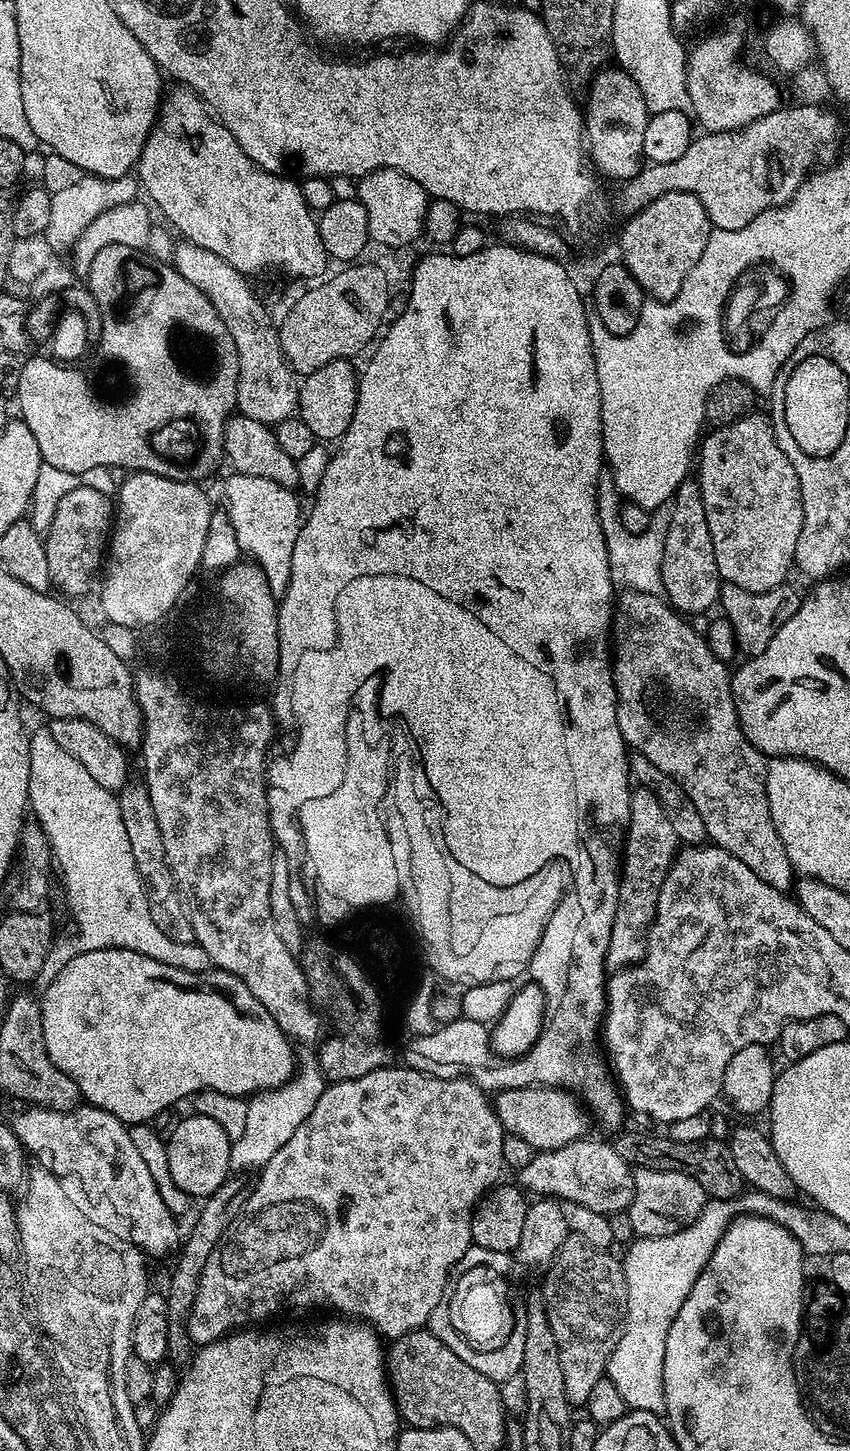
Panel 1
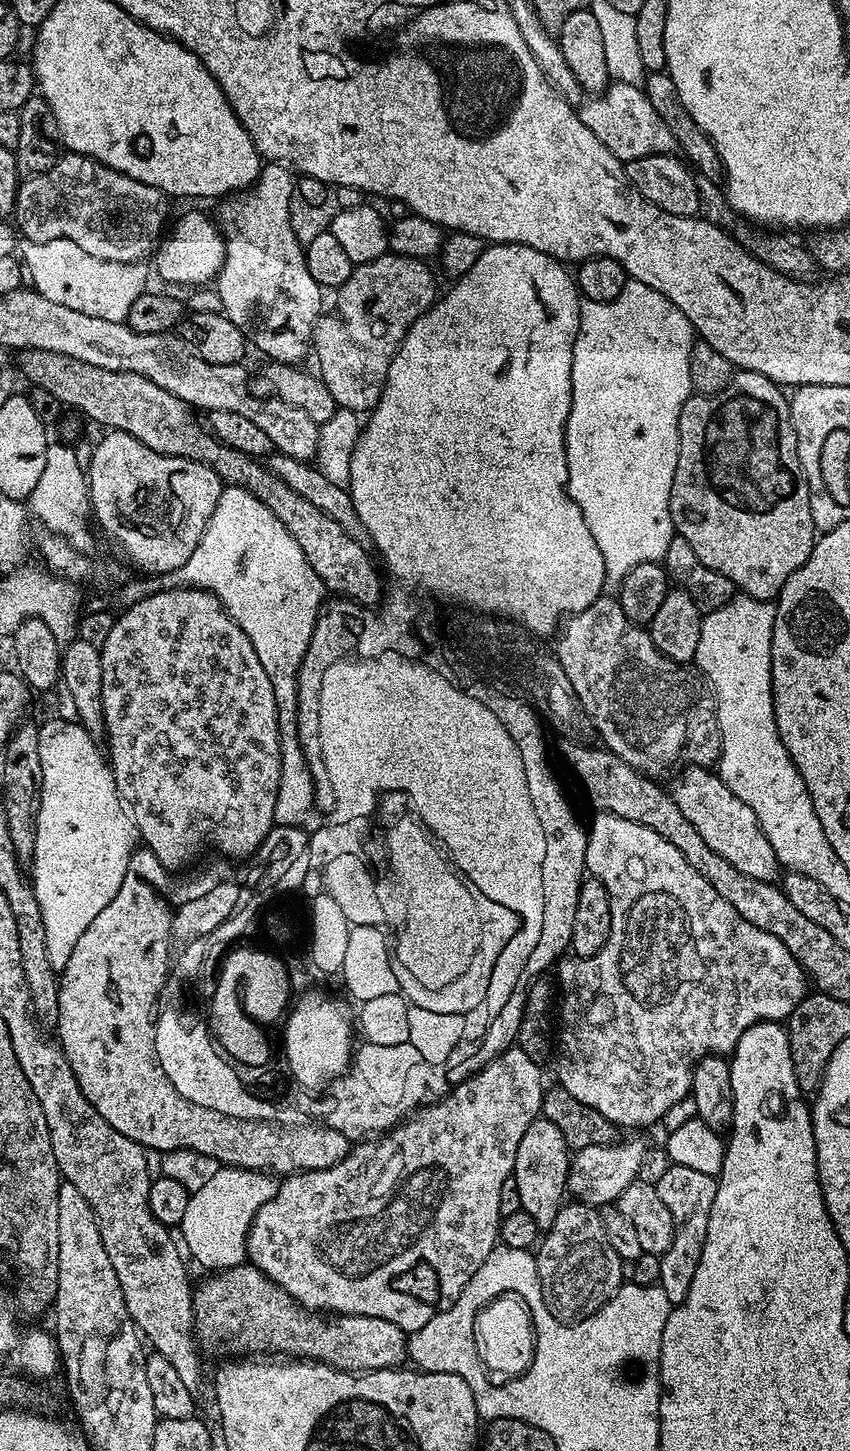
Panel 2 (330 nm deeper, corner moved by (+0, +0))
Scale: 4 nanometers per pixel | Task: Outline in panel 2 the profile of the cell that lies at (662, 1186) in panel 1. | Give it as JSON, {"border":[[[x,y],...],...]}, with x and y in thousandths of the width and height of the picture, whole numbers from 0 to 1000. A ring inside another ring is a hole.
{"border":[[[791,802],[776,811],[771,811],[769,815],[774,820],[774,826],[779,826],[779,829],[788,833],[795,846],[788,861],[776,866],[775,883],[784,895],[794,900],[805,897],[807,892],[812,892],[812,884],[816,884],[816,875],[821,875],[826,859],[831,856],[831,845],[835,839],[835,831],[840,831],[845,813],[835,809],[825,809],[822,806]]]}

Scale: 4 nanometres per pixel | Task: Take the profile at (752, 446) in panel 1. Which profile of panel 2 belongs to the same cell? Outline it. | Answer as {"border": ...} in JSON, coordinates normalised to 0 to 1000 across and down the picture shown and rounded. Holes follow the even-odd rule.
{"border":[[[862,256],[860,263],[845,272],[839,273],[825,273],[815,272],[802,280],[802,285],[798,288],[798,296],[800,297],[800,307],[798,307],[798,321],[793,324],[793,335],[788,338],[788,354],[791,355],[791,363],[807,374],[816,382],[835,393],[859,398],[859,401],[874,410],[886,411],[893,414],[912,414],[918,410],[920,404],[953,385],[955,378],[962,371],[962,365],[958,363],[958,357],[953,354],[953,338],[948,332],[948,327],[941,320],[939,316],[939,305],[932,293],[932,283],[926,272],[921,273],[919,265],[911,264],[891,256]]]}

